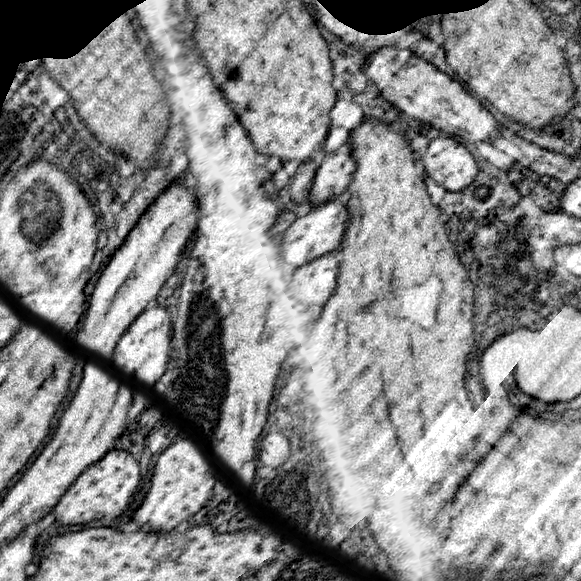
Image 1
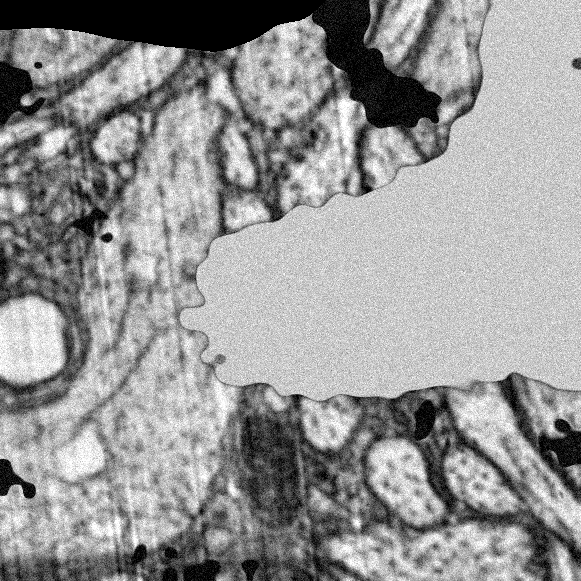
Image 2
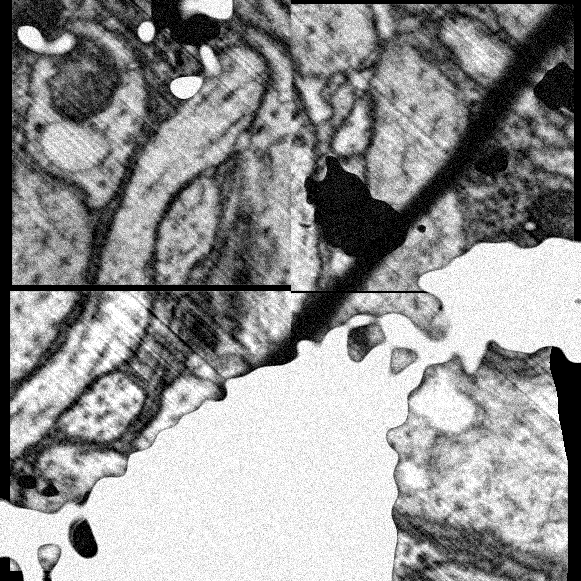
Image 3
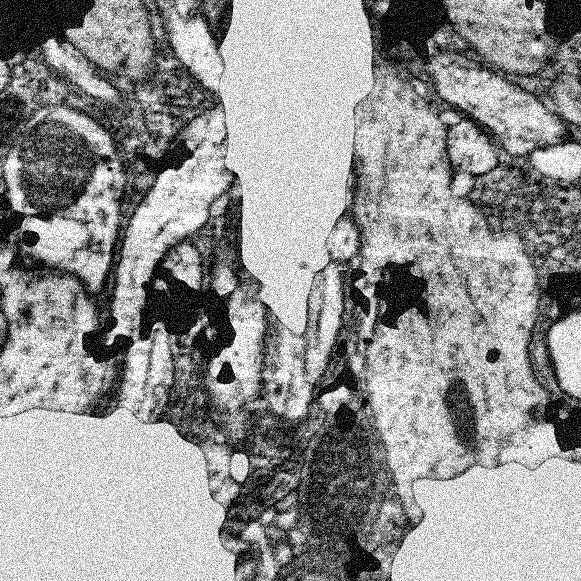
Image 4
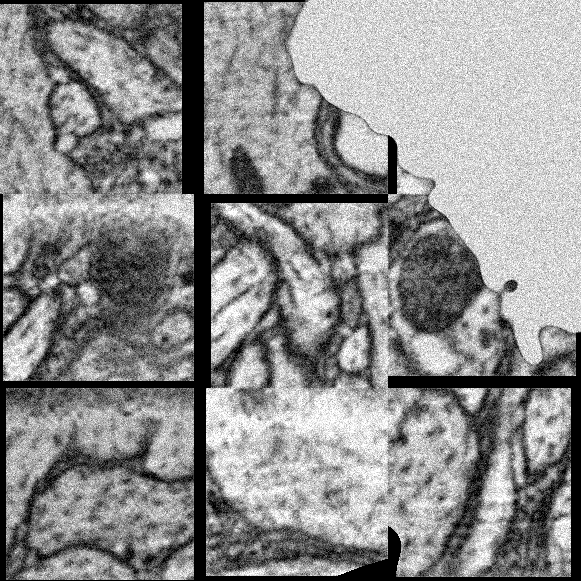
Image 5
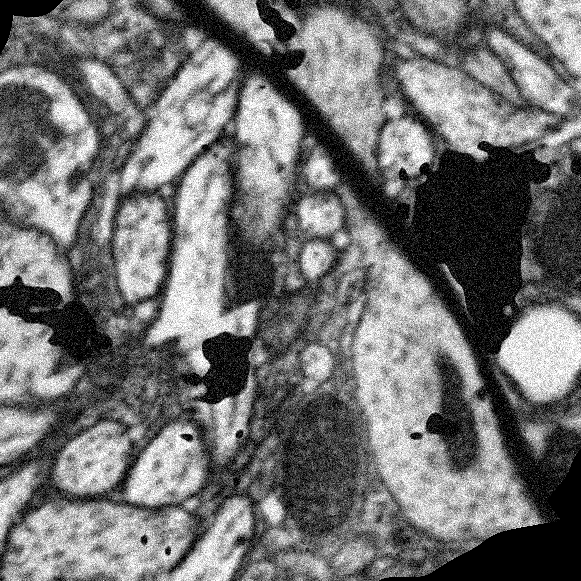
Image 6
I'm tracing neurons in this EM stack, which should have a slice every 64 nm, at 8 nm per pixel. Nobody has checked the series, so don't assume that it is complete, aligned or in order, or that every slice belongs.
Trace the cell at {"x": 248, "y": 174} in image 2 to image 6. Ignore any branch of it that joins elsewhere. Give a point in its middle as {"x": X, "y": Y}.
{"x": 320, "y": 172}

